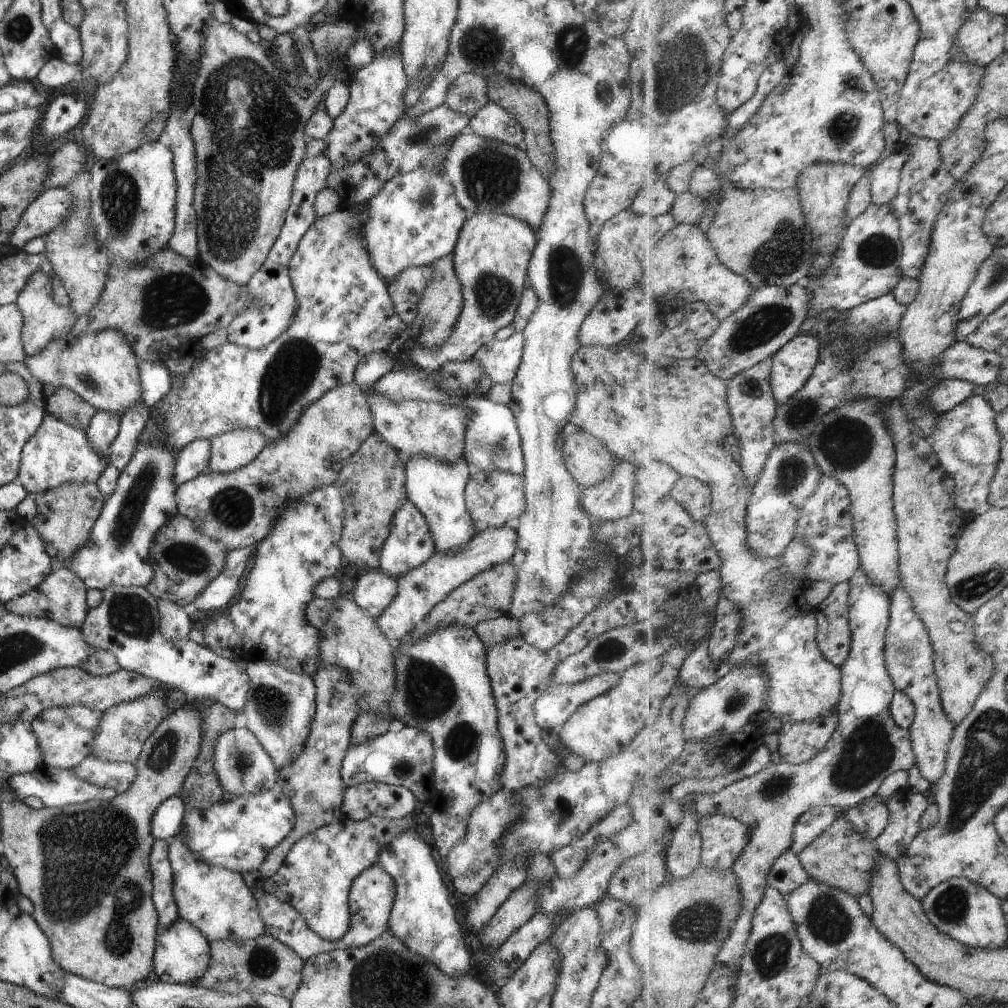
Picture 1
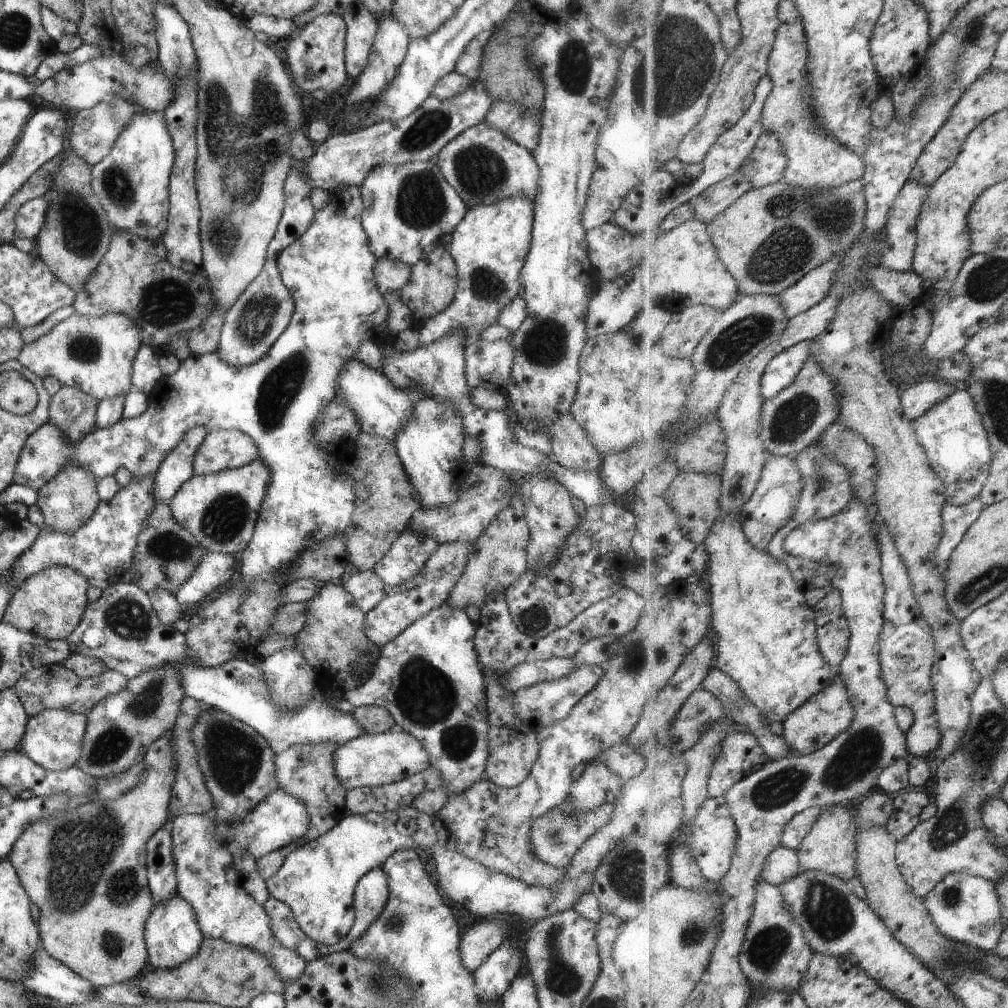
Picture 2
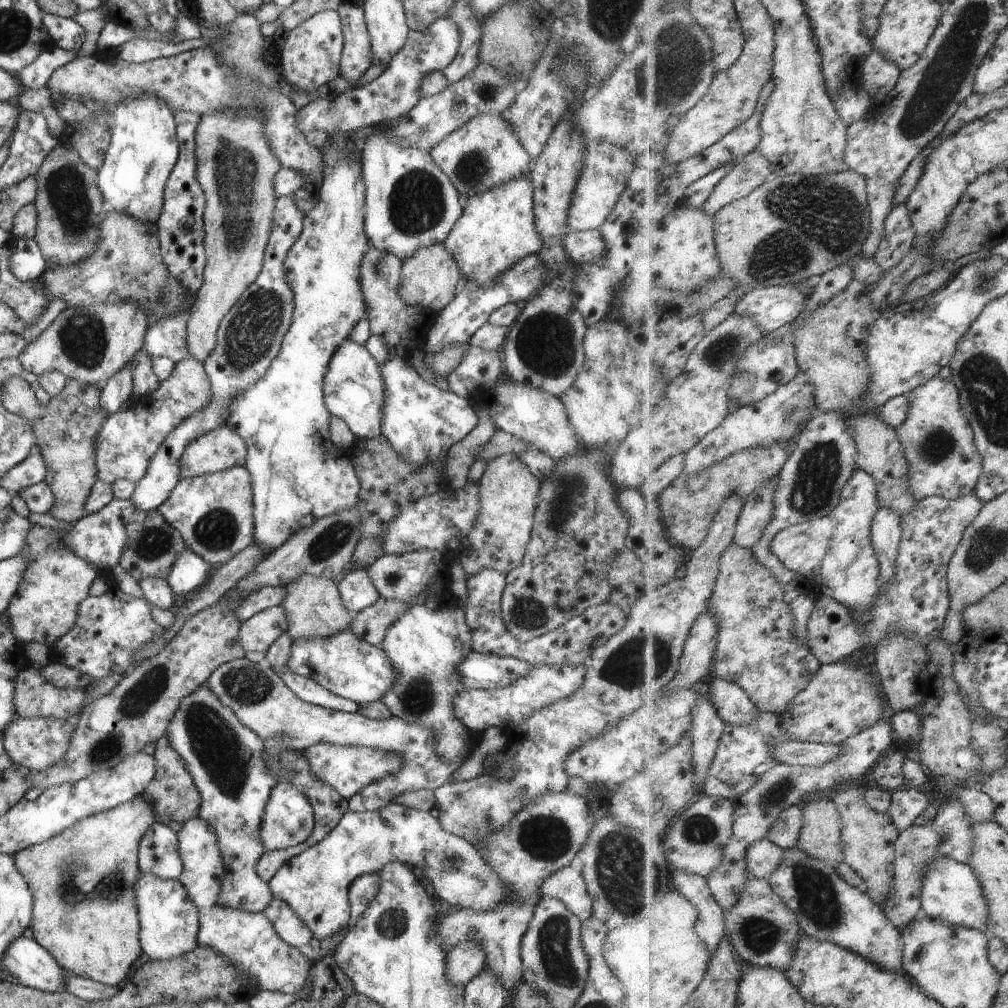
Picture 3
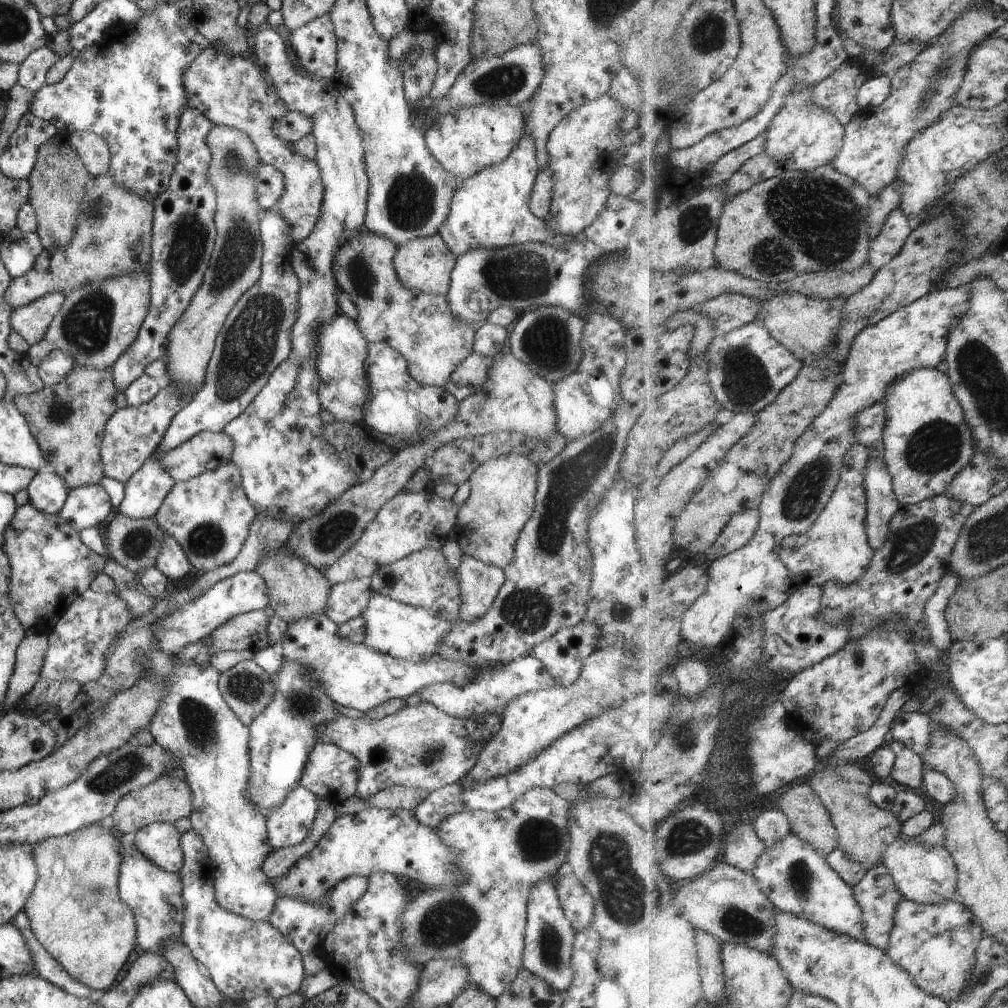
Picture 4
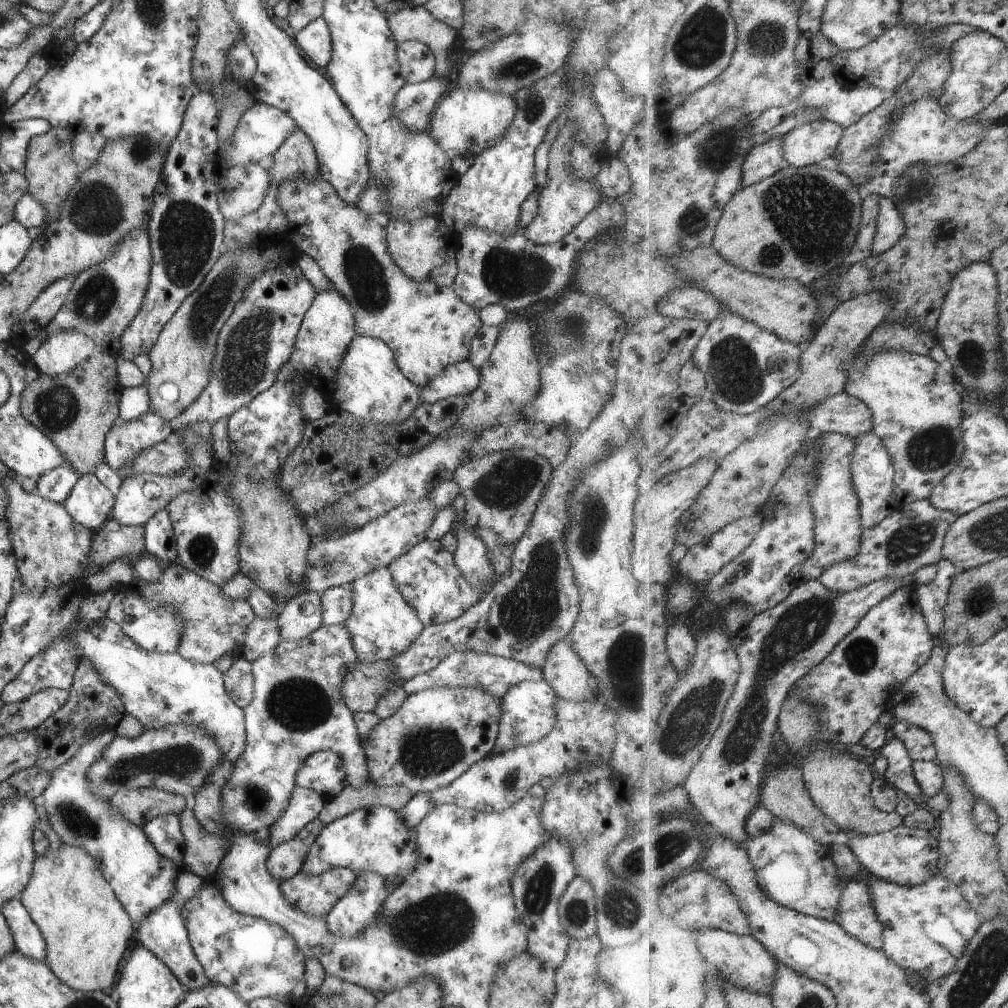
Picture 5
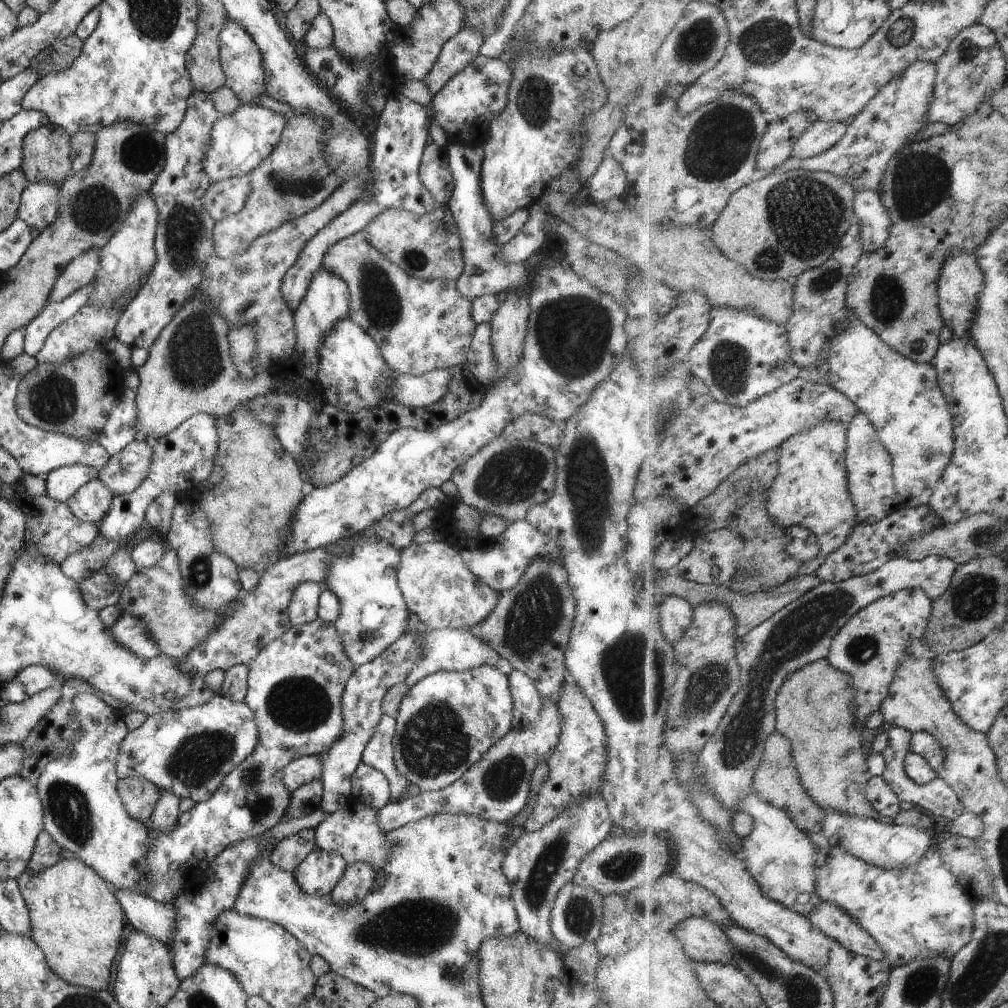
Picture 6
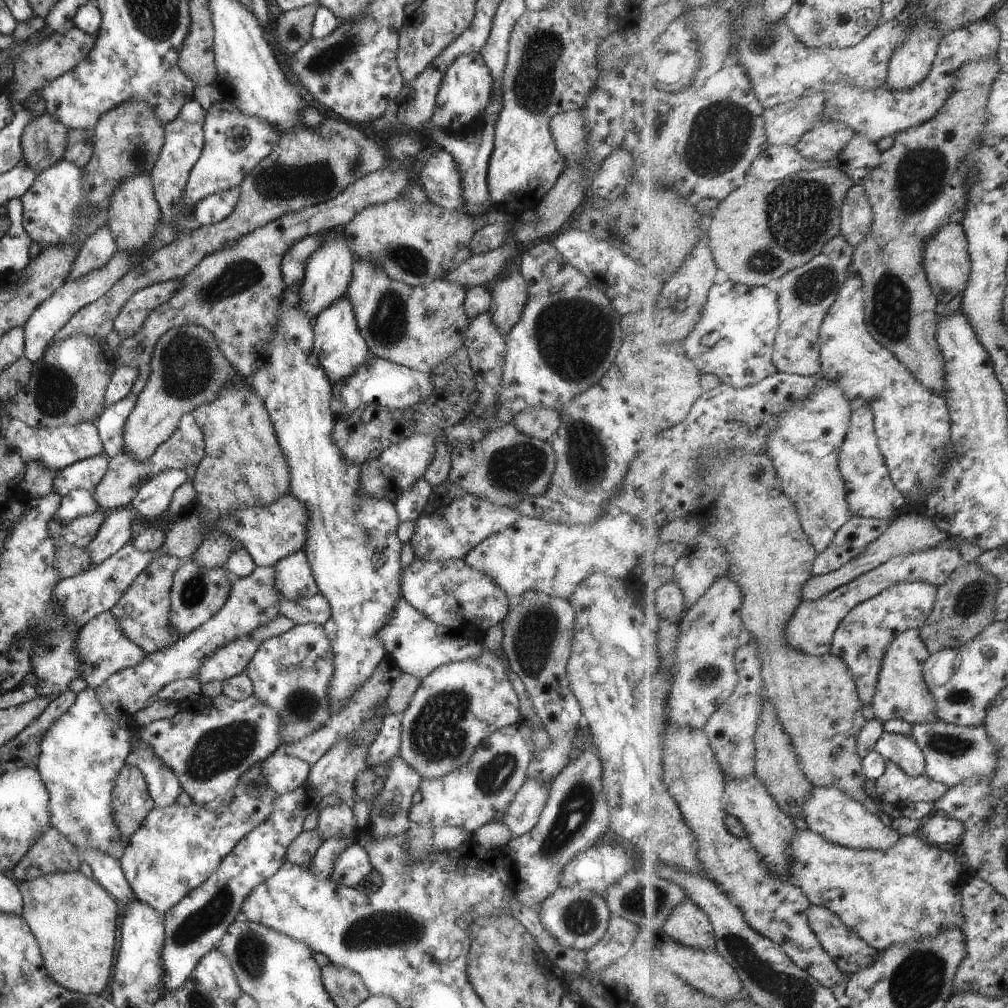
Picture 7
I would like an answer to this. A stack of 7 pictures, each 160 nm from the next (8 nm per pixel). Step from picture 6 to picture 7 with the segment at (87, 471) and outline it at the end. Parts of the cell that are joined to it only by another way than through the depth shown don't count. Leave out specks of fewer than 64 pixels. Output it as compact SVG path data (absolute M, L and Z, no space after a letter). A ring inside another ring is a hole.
M102 453L61 468L52 480L52 489L63 497L74 489L93 489L107 470L111 456Z

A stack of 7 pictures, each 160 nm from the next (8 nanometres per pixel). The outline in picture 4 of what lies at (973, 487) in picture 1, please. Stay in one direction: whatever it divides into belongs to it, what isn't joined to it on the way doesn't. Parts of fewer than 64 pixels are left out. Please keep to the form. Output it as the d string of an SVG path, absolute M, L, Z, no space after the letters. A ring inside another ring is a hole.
M922 368L897 379L886 392L885 403L888 416L881 440L885 448L886 467L894 480L898 502L911 506L924 500L943 495L948 486L975 456L975 440L971 426L966 421L966 412L955 396L950 376L934 368Z

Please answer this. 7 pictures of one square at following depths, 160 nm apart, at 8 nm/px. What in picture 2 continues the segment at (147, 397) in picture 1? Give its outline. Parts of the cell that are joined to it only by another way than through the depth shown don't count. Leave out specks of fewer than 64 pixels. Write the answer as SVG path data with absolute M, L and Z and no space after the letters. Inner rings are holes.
M141 345L132 360L131 389L146 395L162 377L155 352L150 346Z

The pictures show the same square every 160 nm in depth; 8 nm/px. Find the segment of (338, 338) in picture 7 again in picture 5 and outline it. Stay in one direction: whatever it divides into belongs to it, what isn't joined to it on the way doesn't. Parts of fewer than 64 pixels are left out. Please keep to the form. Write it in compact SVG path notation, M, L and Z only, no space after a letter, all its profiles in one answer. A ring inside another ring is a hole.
M355 335L347 345L347 350L336 368L335 393L333 402L337 410L348 412L355 418L385 425L403 422L421 403L419 387L409 382L397 368L391 349L382 341L373 337Z

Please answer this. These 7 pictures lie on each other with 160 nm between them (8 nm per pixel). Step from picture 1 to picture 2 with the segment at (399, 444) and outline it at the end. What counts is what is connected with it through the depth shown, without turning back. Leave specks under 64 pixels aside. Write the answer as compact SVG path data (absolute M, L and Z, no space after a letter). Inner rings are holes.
M351 357L341 367L336 378L335 397L344 400L344 403L353 411L358 420L360 432L377 435L392 441L396 432L412 413L411 396L403 389L398 389L379 370Z

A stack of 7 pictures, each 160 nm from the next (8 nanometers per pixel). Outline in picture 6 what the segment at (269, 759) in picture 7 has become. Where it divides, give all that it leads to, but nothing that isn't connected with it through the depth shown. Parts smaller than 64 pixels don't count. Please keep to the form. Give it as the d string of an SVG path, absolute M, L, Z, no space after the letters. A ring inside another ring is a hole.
M307 755L296 760L289 760L286 766L281 768L281 784L289 794L293 793L299 786L320 780L321 762L317 755Z

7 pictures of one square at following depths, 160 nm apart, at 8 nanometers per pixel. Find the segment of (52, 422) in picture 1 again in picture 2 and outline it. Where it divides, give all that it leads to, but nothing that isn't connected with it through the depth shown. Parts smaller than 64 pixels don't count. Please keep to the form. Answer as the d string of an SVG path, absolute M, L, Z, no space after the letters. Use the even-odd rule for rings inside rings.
M340 185L333 193L328 193L328 195L330 196L330 200L321 209L315 211L305 232L302 232L291 244L289 244L288 247L285 247L279 253L278 257L276 257L276 267L279 271L281 282L283 283L283 286L287 288L289 294L294 300L294 311L292 312L289 324L285 327L285 330L275 339L275 342L256 363L251 363L242 367L232 367L226 365L216 355L215 351L205 353L204 355L189 354L189 356L179 360L175 372L172 372L170 375L164 375L157 381L156 386L151 389L151 392L146 394L147 407L139 416L133 417L132 419L121 418L117 422L114 422L110 427L103 427L102 429L94 428L94 430L89 431L83 436L81 440L74 443L68 443L63 439L54 424L47 422L43 423L25 439L12 476L13 483L37 490L64 465L75 465L76 467L84 468L97 480L113 474L119 467L126 468L133 476L141 476L149 473L153 474L158 469L159 463L163 460L163 457L179 442L179 440L181 440L183 433L187 432L187 430L194 426L200 426L206 428L206 430L219 428L235 429L245 435L249 435L253 439L257 448L257 458L268 466L269 480L265 496L263 497L258 510L258 515L254 524L254 531L252 532L247 546L241 551L239 574L241 574L242 582L246 583L248 591L242 598L242 603L239 605L238 611L240 612L242 625L247 629L251 650L261 658L278 651L279 649L295 649L294 635L282 637L275 631L267 633L270 630L270 624L272 623L275 611L283 605L279 600L281 589L291 581L284 572L287 572L290 564L300 556L303 550L309 548L312 544L325 540L326 538L341 535L349 526L351 513L354 509L354 492L352 489L351 477L340 470L338 458L332 460L326 450L320 449L312 441L312 424L322 408L335 396L336 378L341 367L354 355L354 352L358 349L361 341L369 339L370 341L373 340L375 343L379 343L382 340L382 334L384 333L383 324L388 317L388 306L385 304L384 298L377 290L376 282L373 281L374 274L372 270L377 258L375 258L374 254L371 254L371 251L369 250L366 232L363 230L361 224L362 202L360 197L360 187L351 185L343 187Z

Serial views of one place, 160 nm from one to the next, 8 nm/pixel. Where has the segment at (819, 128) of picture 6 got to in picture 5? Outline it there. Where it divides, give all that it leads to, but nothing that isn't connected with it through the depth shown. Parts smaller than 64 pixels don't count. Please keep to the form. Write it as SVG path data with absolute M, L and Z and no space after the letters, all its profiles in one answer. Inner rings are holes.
M825 118L793 129L784 138L786 165L802 169L821 164L835 156L843 135L844 128L840 124Z

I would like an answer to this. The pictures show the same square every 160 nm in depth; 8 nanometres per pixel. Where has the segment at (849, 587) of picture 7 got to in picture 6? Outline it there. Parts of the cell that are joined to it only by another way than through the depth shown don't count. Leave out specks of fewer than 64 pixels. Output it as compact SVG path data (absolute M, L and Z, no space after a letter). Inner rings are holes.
M931 555L920 561L912 561L904 556L897 557L886 562L879 570L861 572L841 583L826 581L819 584L819 587L813 588L801 599L795 600L792 604L782 608L780 612L777 612L764 624L749 632L747 636L739 637L736 648L738 662L742 669L742 676L740 677L742 688L737 692L718 731L715 732L714 736L711 736L711 740L707 742L707 747L703 748L703 751L698 755L699 780L703 784L707 784L719 796L719 800L726 805L726 808L731 810L735 808L749 792L752 792L753 778L755 778L755 774L757 774L765 756L767 740L770 739L773 732L777 731L778 714L775 712L775 702L779 692L782 691L785 680L801 668L828 659L833 638L838 636L838 633L846 627L847 622L858 615L859 612L862 612L863 608L903 589L924 590L934 601L949 590L957 567L958 564L954 560L941 555Z

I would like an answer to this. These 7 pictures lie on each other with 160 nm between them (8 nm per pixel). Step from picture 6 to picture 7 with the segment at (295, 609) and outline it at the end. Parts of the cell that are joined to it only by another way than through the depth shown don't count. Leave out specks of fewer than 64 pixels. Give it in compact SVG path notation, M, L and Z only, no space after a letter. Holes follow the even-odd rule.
M302 550L293 552L273 564L273 584L288 600L314 596L318 593L315 580Z

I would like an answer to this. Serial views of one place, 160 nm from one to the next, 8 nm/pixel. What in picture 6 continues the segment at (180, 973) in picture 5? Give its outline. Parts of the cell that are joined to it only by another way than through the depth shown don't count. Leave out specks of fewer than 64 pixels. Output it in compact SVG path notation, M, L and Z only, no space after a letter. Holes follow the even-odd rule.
M114 885L109 887L132 929L141 930L143 934L165 945L169 944L175 917L171 902L161 904L149 899L147 895L131 892L127 888L117 890Z

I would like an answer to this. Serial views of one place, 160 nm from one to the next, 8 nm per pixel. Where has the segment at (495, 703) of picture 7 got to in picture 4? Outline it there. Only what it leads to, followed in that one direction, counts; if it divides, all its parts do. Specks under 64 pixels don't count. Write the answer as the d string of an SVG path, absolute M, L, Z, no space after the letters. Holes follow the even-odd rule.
M417 702L406 703L380 719L358 719L339 714L329 723L318 726L320 740L336 744L352 754L360 764L355 794L367 798L393 785L403 785L429 792L457 782L476 763L484 744L499 730L500 718L479 715L458 719L435 705Z

